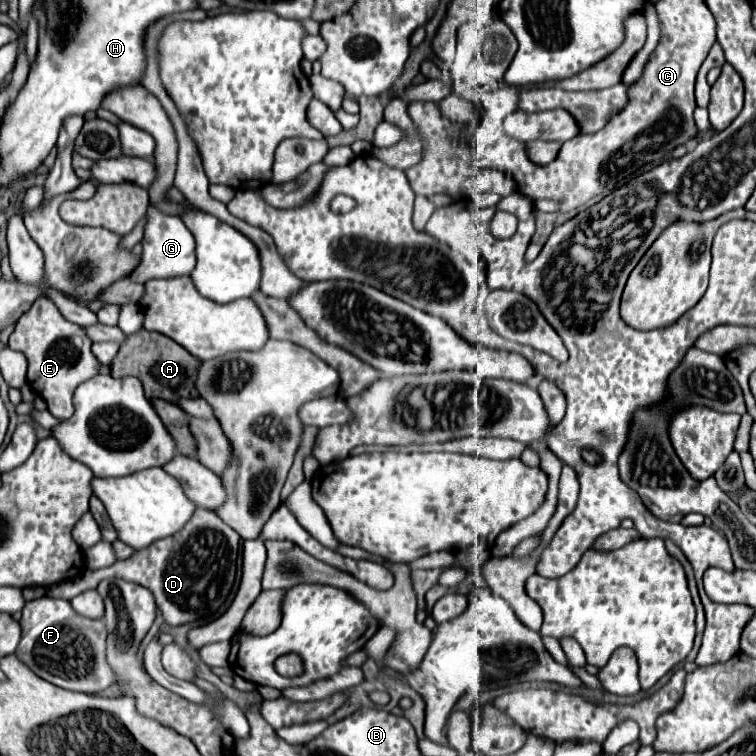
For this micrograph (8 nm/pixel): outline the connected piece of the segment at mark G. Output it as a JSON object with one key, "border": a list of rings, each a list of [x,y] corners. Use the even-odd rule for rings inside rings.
{"border":[[[153,206],[147,212],[149,220],[143,236],[143,258],[139,268],[129,276],[133,282],[145,284],[151,278],[175,278],[189,276],[195,268],[195,240],[179,216],[167,216],[157,212]]]}

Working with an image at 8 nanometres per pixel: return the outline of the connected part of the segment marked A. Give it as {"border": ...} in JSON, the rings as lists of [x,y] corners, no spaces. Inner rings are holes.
{"border":[[[143,330],[135,336],[127,336],[127,344],[121,346],[119,356],[115,356],[115,364],[111,364],[111,376],[113,378],[125,378],[135,376],[141,380],[145,388],[145,396],[149,400],[163,398],[167,402],[177,404],[179,398],[199,398],[199,390],[195,386],[197,382],[197,370],[201,366],[201,360],[189,354],[183,346],[173,342],[171,338]]]}

